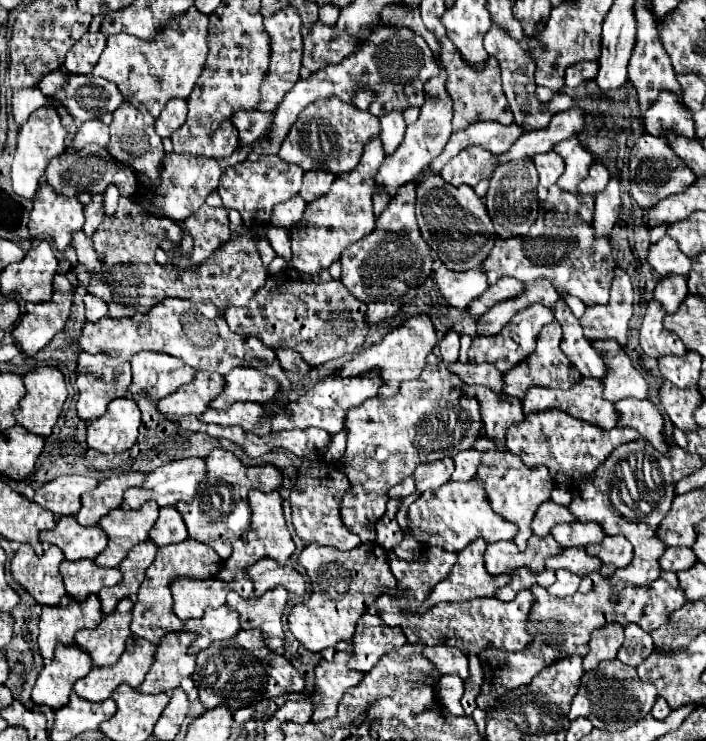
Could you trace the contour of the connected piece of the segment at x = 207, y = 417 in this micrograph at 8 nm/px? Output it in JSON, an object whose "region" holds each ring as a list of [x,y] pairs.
{"region":[[[236,403],[230,405],[224,411],[216,411],[216,409],[206,409],[206,413],[202,413],[198,419],[204,423],[216,423],[216,425],[238,425],[244,431],[250,431],[254,427],[254,423],[262,417],[264,407],[256,405],[256,403]]]}

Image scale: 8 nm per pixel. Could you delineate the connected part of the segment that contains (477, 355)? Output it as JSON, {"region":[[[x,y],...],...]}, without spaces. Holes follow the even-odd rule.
{"region":[[[530,305],[530,307],[522,309],[520,313],[516,313],[516,317],[512,317],[512,321],[498,335],[492,335],[492,337],[476,335],[476,339],[472,341],[472,345],[468,349],[468,361],[470,363],[492,363],[492,365],[496,365],[496,369],[500,369],[504,373],[504,371],[516,367],[520,361],[524,361],[536,349],[536,337],[540,333],[540,329],[552,321],[554,321],[552,309],[542,307],[542,305]],[[532,309],[538,309],[538,313]]]}

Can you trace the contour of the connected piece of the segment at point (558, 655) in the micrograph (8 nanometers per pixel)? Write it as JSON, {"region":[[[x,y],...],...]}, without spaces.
{"region":[[[662,571],[660,577],[652,585],[636,587],[636,585],[612,585],[610,581],[598,581],[598,585],[588,593],[574,593],[572,597],[560,599],[550,595],[546,589],[532,587],[536,595],[536,605],[530,613],[528,631],[534,635],[534,643],[518,653],[504,653],[488,647],[480,653],[480,663],[484,669],[484,685],[476,699],[480,709],[490,709],[496,699],[520,685],[528,685],[536,673],[540,673],[550,663],[564,659],[568,655],[582,655],[588,651],[580,651],[580,647],[588,649],[588,639],[594,629],[604,627],[606,623],[620,625],[638,625],[646,633],[652,633],[660,625],[668,621],[674,609],[684,605],[684,593],[680,593],[680,585],[676,585],[676,573]]]}

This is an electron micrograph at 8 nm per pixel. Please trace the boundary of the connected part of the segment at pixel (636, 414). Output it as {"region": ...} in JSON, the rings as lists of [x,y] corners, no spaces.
{"region":[[[624,399],[624,401],[618,401],[614,405],[614,409],[618,413],[618,425],[636,429],[640,433],[640,437],[646,439],[648,443],[652,443],[654,449],[658,449],[660,453],[670,451],[670,447],[662,441],[664,419],[654,403],[650,403],[648,399],[644,399],[644,401]]]}

